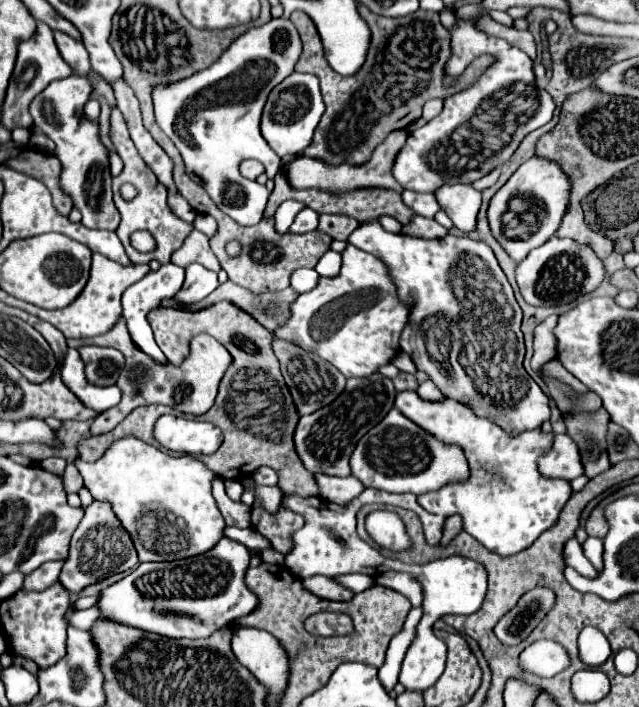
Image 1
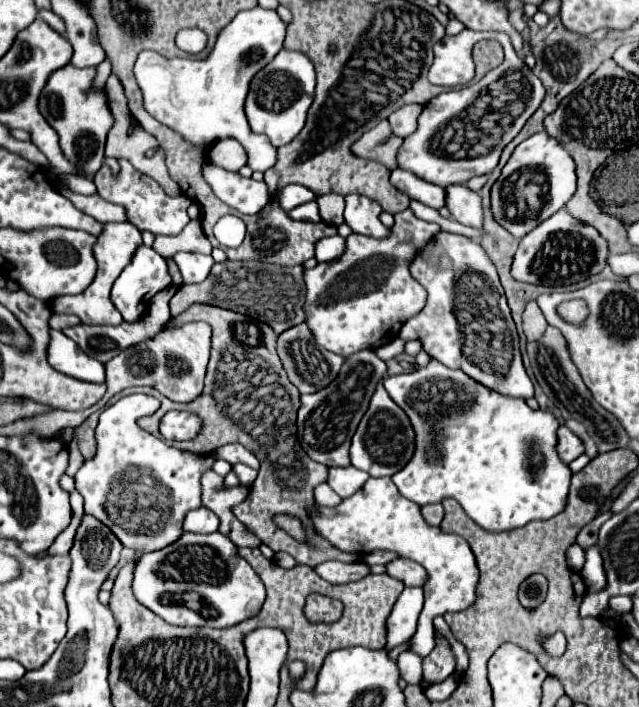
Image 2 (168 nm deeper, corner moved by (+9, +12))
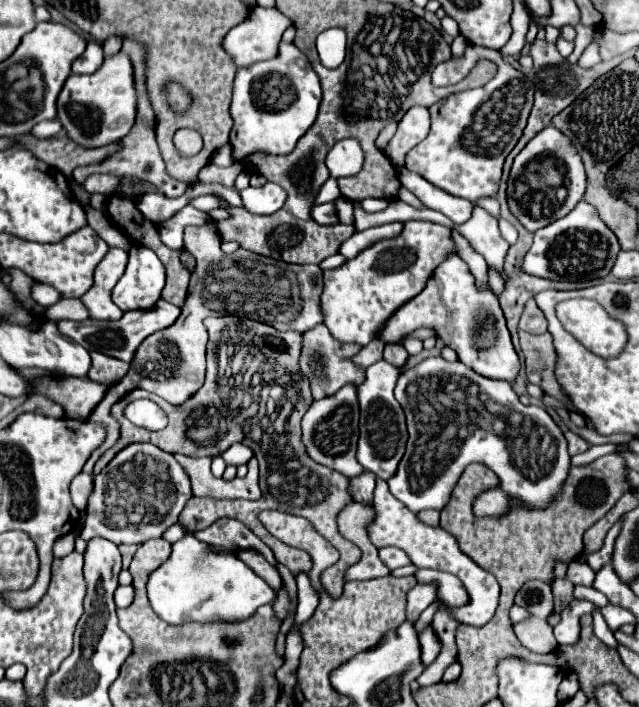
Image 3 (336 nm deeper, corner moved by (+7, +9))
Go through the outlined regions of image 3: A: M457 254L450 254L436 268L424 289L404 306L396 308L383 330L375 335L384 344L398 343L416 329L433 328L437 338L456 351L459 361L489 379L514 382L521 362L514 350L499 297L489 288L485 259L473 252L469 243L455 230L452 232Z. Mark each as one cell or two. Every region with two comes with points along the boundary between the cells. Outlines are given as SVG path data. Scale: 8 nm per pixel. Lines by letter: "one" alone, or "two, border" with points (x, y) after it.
A: two, border (458, 254), (467, 265), (474, 283), (480, 289), (488, 288)

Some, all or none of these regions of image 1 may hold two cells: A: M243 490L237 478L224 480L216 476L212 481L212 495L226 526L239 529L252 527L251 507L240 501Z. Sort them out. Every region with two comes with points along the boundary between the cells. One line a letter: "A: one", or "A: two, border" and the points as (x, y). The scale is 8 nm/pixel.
A: two, border (224, 480), (224, 491), (232, 499), (239, 501)

